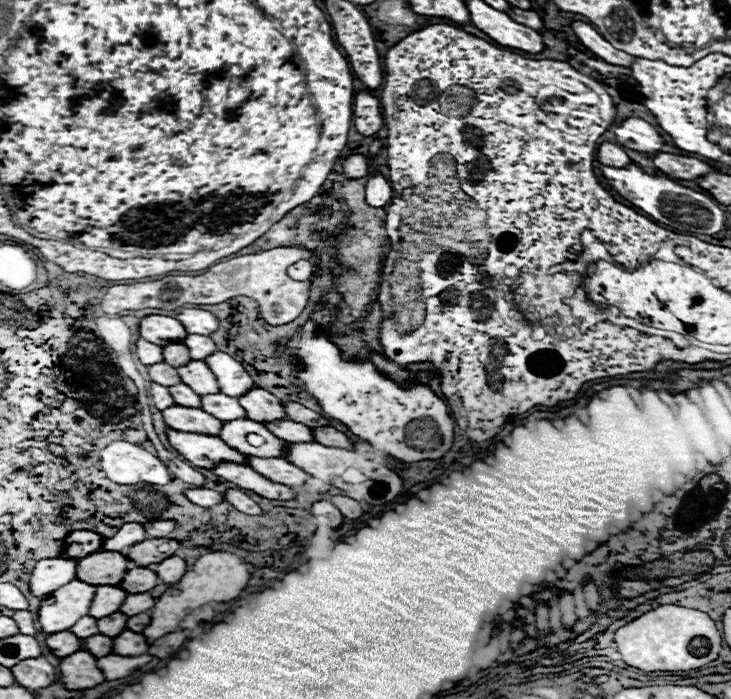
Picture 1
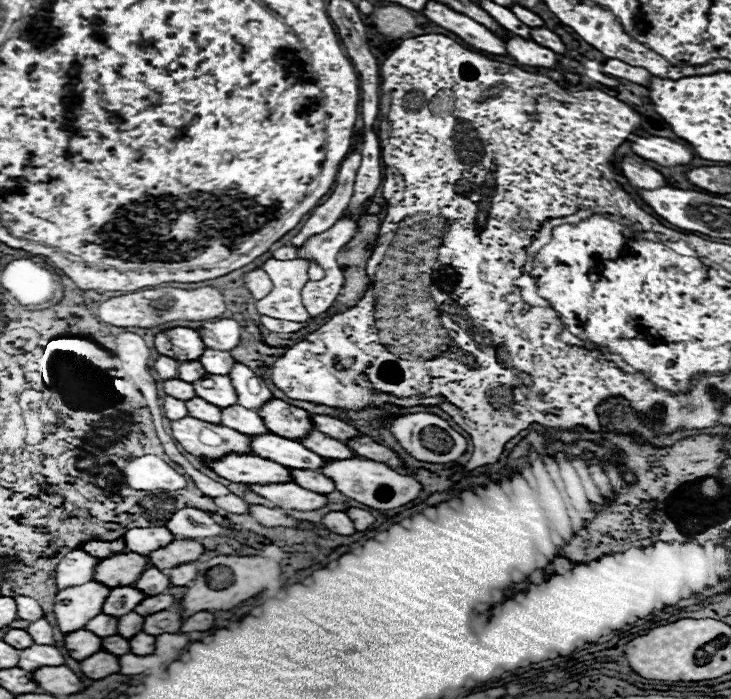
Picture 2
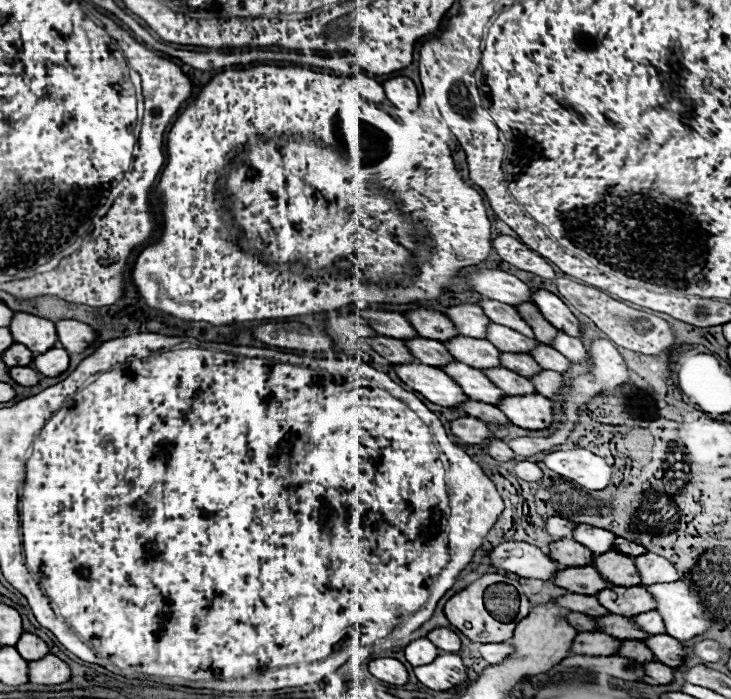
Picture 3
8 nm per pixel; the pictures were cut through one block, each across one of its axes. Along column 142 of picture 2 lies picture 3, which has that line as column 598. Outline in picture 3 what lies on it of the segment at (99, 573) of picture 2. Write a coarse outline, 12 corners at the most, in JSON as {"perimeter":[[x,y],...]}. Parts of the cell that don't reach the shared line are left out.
{"perimeter":[[606,552],[592,566],[616,586],[638,586],[632,556]]}

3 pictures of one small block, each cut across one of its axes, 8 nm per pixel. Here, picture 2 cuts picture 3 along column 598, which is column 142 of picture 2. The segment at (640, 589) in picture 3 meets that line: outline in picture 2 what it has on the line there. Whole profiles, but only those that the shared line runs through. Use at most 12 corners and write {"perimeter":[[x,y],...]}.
{"perimeter":[[134,586],[112,588],[104,614],[130,614],[146,596]]}

